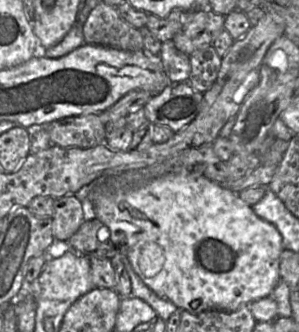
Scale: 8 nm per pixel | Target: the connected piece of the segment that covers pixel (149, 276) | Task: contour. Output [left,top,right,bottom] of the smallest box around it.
[91,172,282,313]

